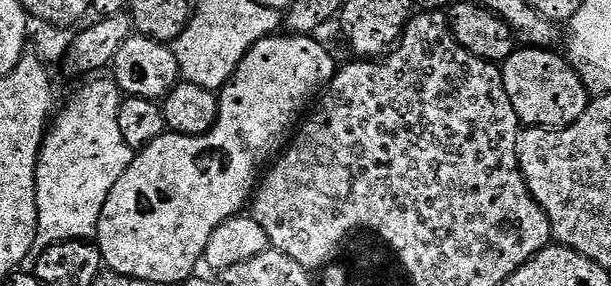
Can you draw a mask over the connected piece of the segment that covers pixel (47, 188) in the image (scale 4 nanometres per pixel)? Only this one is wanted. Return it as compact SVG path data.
M97 76L86 82L89 83L78 92L77 99L67 103L65 111L62 114L60 111L52 119L41 146L35 176L39 212L37 246L41 248L56 246L58 242L92 239L97 233L99 216L103 212L103 204L107 204L111 188L115 188L119 176L123 176L123 172L127 172L127 168L133 163L135 151L123 140L119 130L119 110L123 99L121 89L109 76Z

